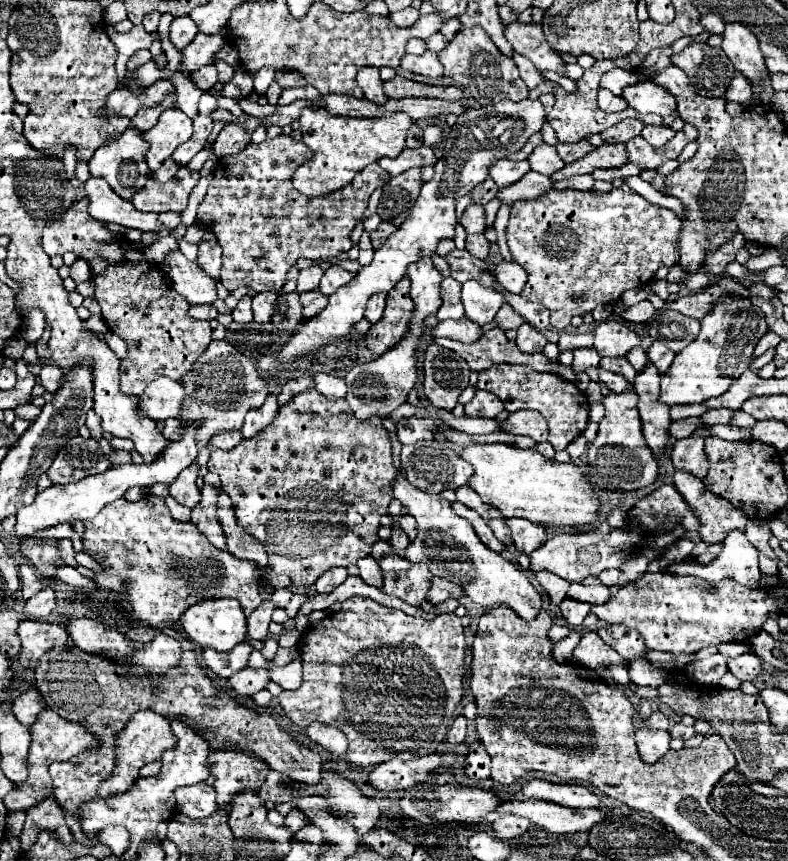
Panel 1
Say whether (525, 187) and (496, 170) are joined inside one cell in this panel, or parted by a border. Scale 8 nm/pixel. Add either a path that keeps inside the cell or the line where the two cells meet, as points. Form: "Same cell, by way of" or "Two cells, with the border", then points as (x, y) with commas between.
Two cells, with the border (499, 189), (507, 188), (508, 186), (514, 184), (514, 182), (518, 182), (518, 180), (520, 180), (520, 178), (523, 178), (531, 169)

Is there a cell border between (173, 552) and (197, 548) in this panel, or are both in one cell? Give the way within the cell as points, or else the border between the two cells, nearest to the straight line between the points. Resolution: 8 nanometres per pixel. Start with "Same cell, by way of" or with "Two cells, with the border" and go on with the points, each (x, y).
Same cell, by way of (186, 552)

